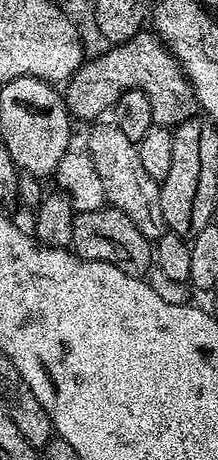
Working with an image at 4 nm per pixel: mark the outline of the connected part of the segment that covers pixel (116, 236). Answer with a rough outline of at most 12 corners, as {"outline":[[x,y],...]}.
{"outline":[[110,205],[78,212],[70,250],[143,277],[153,243]]}

